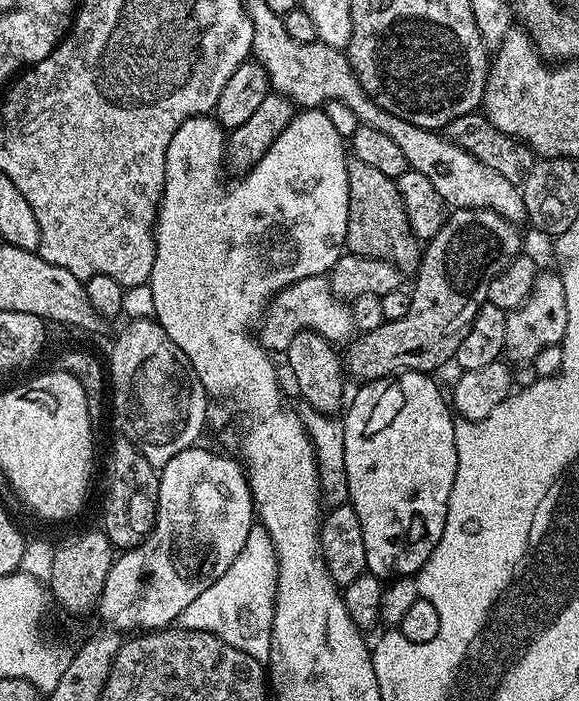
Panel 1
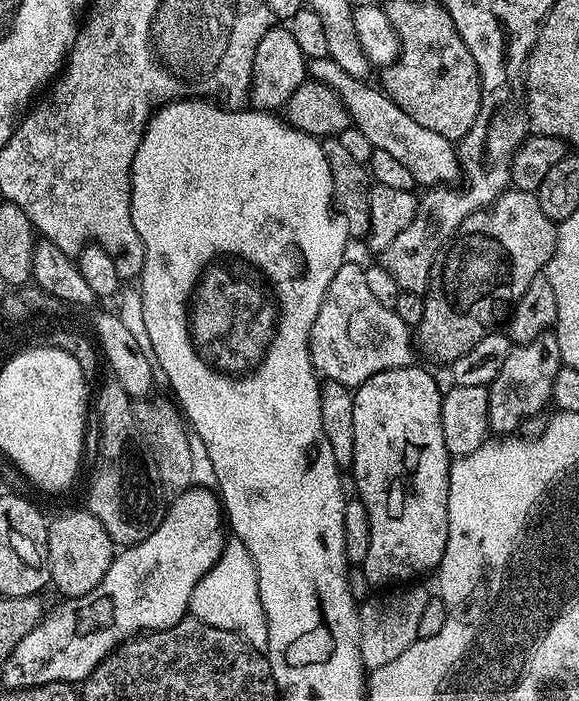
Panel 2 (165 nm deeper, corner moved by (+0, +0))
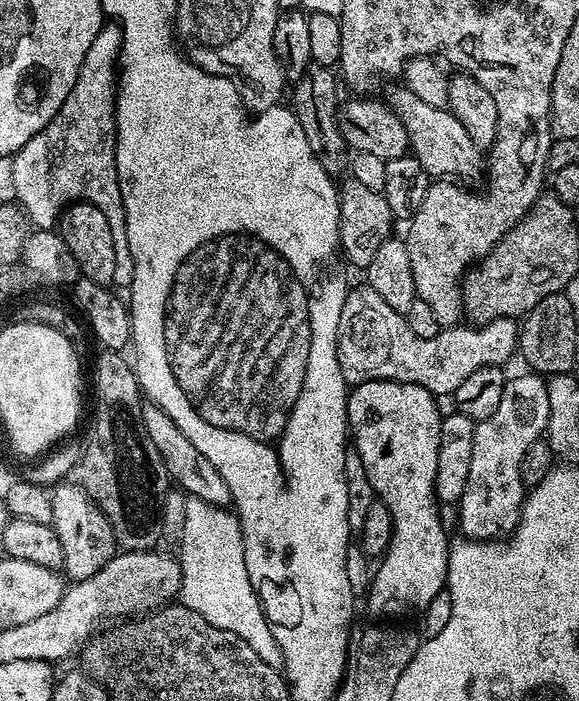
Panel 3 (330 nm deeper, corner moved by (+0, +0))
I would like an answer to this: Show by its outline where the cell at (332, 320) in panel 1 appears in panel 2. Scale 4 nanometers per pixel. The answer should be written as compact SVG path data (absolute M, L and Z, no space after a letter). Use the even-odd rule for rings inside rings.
M352 262L344 263L324 291L318 318L314 318L308 335L308 353L313 369L324 380L333 380L355 390L362 382L374 378L374 374L409 367L413 363L412 348L414 352L414 336L408 324L402 322L396 312L388 314L388 308L382 310L382 306L374 302L374 294L370 294L370 289L366 288L364 268ZM376 328L378 336L382 332L382 344L362 344L372 338L372 330Z

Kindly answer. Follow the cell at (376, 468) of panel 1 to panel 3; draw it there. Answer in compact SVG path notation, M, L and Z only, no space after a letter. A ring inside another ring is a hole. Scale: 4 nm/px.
M367 380L361 384L355 385L348 393L348 427L350 429L351 443L358 450L362 458L362 466L366 466L366 478L370 478L370 486L374 486L376 498L383 502L386 510L390 510L392 515L392 537L390 546L384 552L382 559L379 561L380 569L376 568L374 575L371 577L371 588L366 595L368 601L368 612L372 616L412 616L423 613L424 607L442 591L445 591L448 582L448 550L450 539L444 533L444 524L440 521L441 509L438 507L436 499L436 475L438 474L438 446L440 445L440 421L442 411L438 405L437 397L417 384L403 384L393 380Z

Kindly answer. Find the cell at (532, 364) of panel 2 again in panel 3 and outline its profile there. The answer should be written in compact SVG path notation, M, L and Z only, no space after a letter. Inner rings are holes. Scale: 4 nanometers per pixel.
M540 374L516 376L505 383L502 399L498 401L498 410L486 419L479 421L474 430L474 455L470 457L470 478L466 478L466 490L458 501L460 508L460 528L465 537L481 542L491 541L492 536L503 537L515 532L520 522L520 509L526 499L524 480L520 477L520 467L528 456L528 451L536 444L536 439L543 437L548 431L550 418L550 394L548 381Z

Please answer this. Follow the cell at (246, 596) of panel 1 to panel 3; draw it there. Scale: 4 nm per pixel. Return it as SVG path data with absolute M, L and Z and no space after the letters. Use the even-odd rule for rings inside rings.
M185 495L184 523L178 533L180 554L178 561L181 568L181 588L179 603L202 614L206 622L218 626L222 630L230 630L230 634L238 634L262 662L279 669L283 665L282 650L272 633L272 625L264 616L264 608L256 595L254 586L246 570L244 557L244 531L235 511L210 502L202 502L202 498Z

